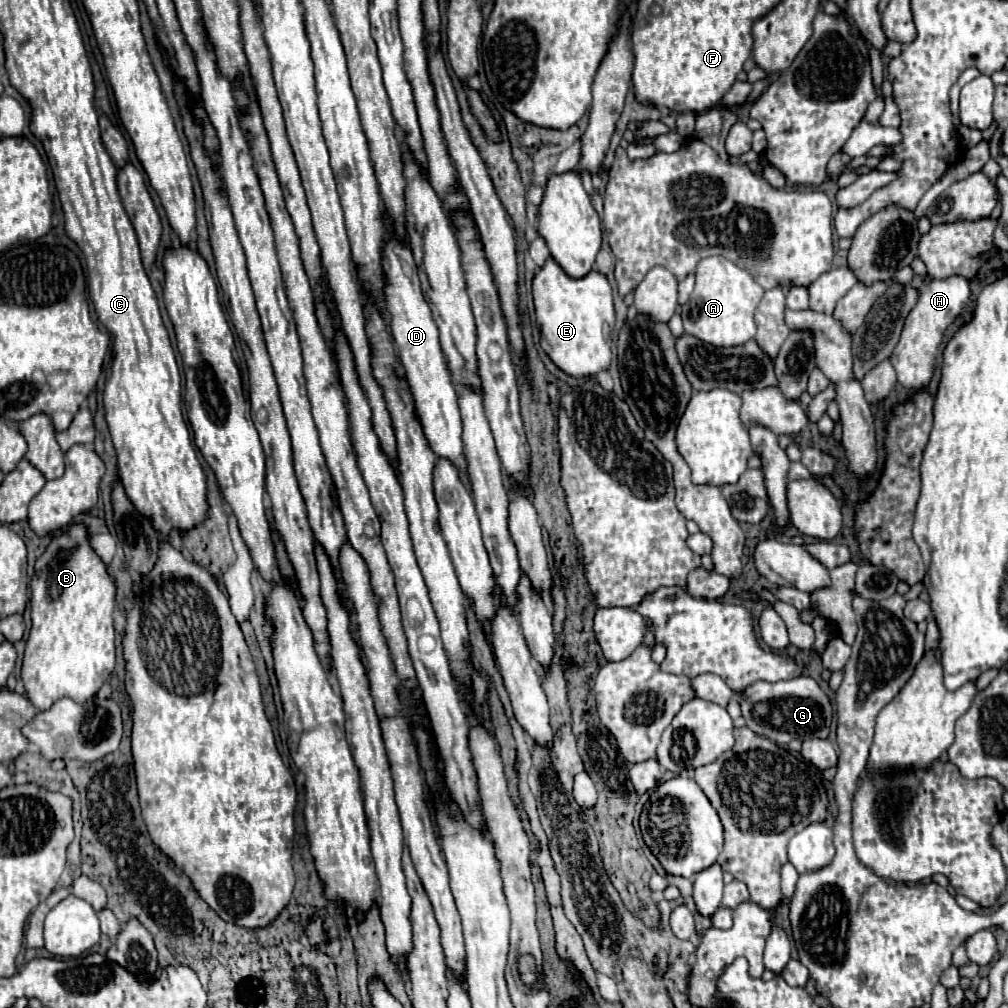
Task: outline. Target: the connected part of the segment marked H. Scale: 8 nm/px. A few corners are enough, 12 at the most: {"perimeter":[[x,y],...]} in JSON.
{"perimeter":[[915,275],[915,307],[889,359],[911,391],[929,385],[969,281]]}

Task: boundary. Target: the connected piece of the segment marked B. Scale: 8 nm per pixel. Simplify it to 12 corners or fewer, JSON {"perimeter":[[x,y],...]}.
{"perimeter":[[83,523],[29,587],[21,669],[39,711],[115,667],[117,585]]}

